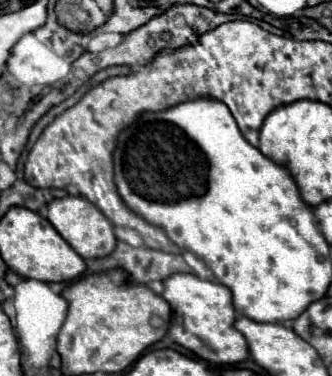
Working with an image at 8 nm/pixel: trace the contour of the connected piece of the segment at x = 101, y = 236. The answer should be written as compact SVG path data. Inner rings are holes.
M65 196L49 202L47 220L55 226L55 230L73 246L73 250L83 258L103 258L113 252L117 238L113 234L113 226L107 216L83 196Z

